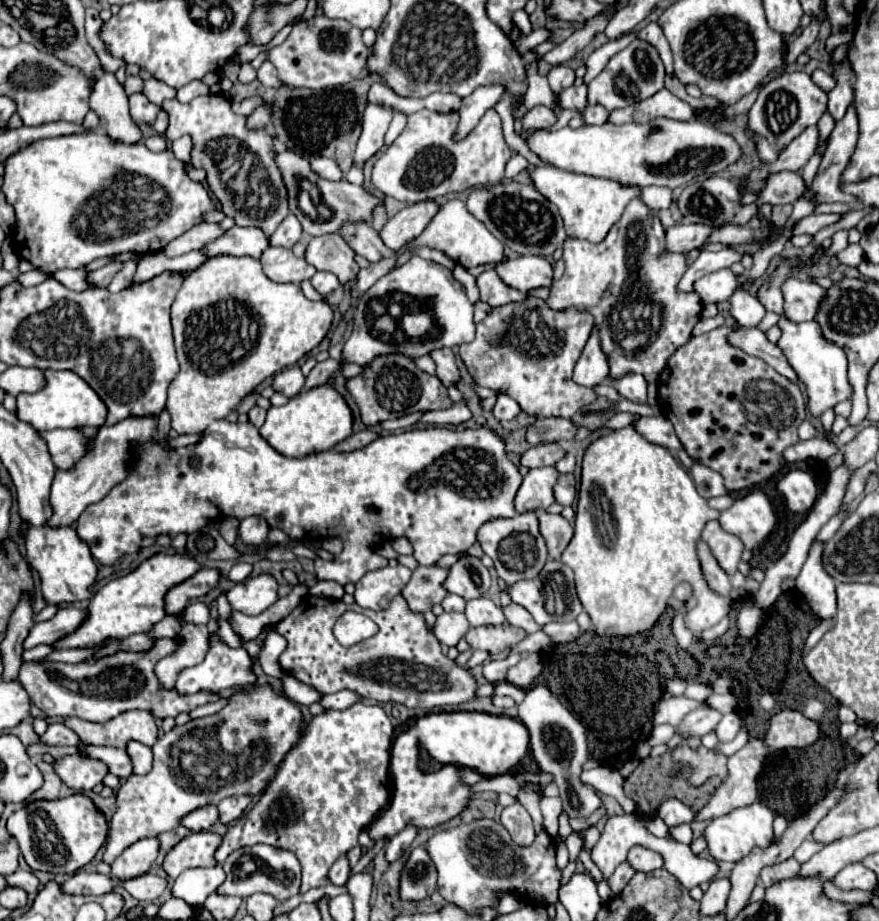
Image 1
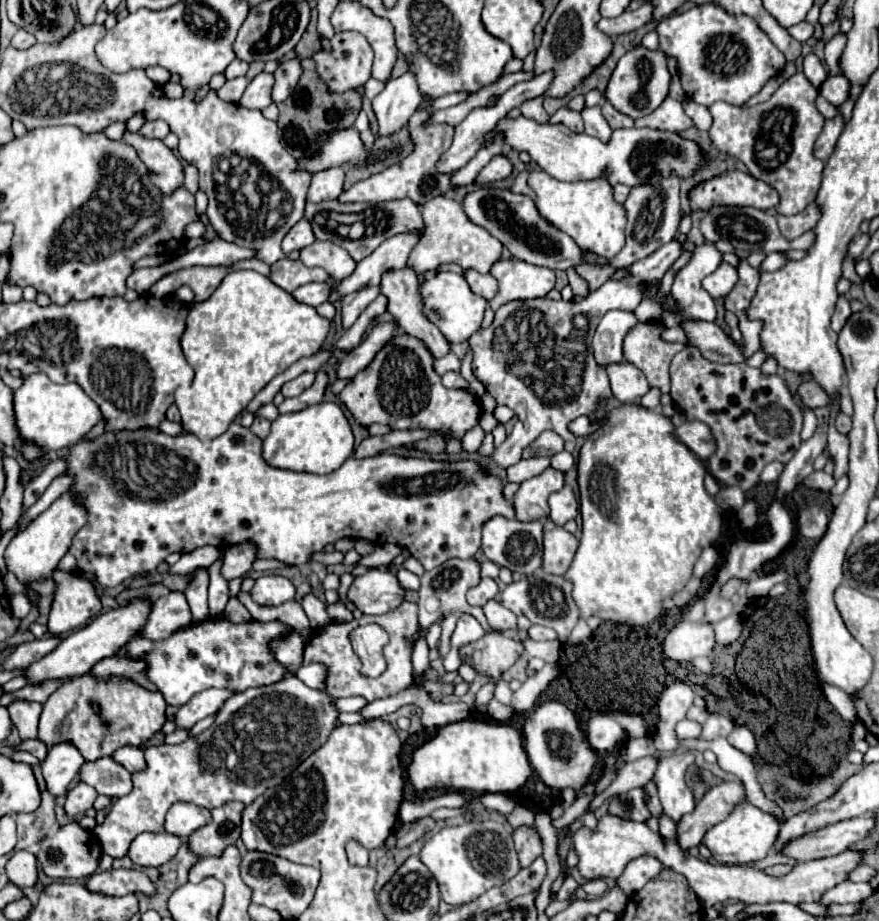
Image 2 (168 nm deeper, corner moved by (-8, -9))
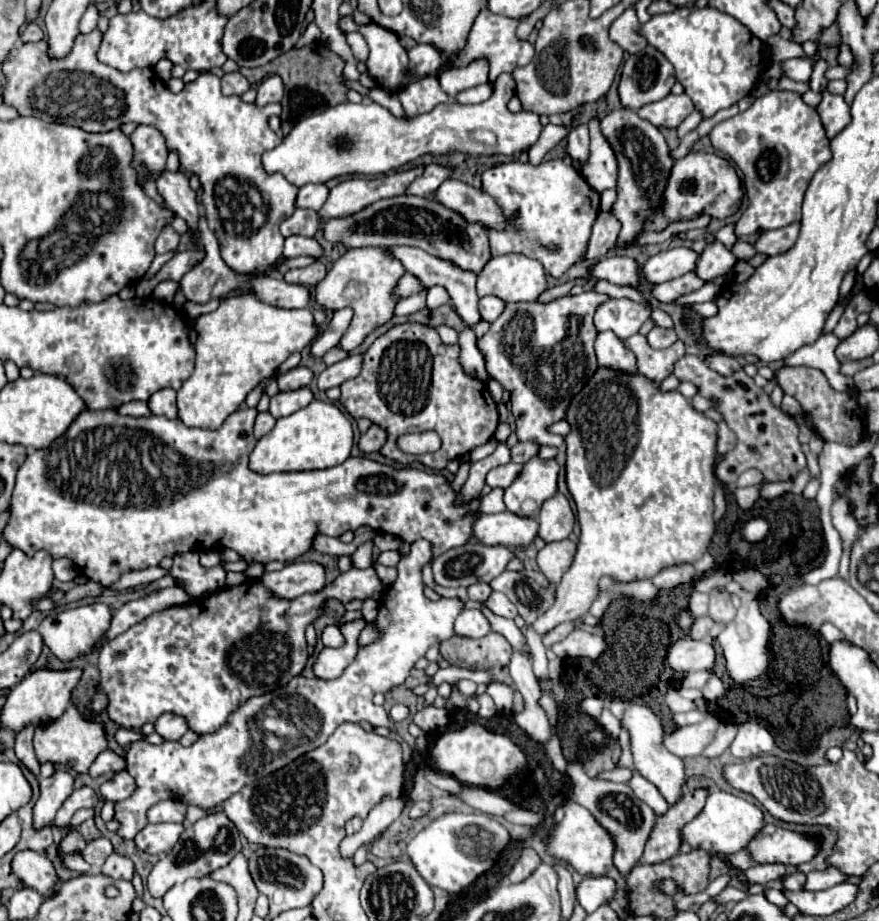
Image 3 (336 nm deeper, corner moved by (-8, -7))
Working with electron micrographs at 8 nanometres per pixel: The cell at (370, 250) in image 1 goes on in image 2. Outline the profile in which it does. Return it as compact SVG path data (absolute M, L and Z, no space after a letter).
M403 268L401 272L385 272L383 276L383 282L381 282L381 292L389 298L389 314L399 322L401 330L423 340L425 346L433 352L435 358L441 358L449 352L449 342L441 336L439 328L427 320L427 316L423 314L423 298L421 298L421 292L419 292L419 284L417 284L417 278L413 276L413 270L411 268Z

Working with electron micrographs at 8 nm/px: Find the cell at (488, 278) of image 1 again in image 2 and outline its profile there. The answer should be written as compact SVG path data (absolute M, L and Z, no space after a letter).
M463 270L463 278L467 280L469 288L475 294L483 296L488 301L493 299L493 296L497 293L497 282L489 274L479 274L475 270Z

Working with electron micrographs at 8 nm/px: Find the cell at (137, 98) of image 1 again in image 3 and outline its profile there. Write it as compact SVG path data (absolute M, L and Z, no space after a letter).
M137 126L135 132L131 134L131 142L135 148L133 166L139 168L139 164L145 162L153 178L157 178L157 174L165 170L165 160L167 160L165 136L155 126Z

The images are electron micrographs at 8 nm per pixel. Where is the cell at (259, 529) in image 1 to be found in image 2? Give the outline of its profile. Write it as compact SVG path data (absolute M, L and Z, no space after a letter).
M239 544L239 546L229 546L225 554L225 562L221 568L221 576L225 580L239 578L251 570L251 564L255 560L255 548L251 544Z

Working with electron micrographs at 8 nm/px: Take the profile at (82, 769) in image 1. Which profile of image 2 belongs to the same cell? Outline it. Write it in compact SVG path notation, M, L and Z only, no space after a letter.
M79 782L73 790L67 792L67 800L65 800L65 812L67 812L67 816L75 818L81 812L89 810L93 806L95 798L97 798L97 792L93 788L89 788L89 784Z

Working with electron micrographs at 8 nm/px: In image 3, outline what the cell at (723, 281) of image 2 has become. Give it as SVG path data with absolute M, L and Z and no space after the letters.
M715 242L701 252L701 260L699 260L699 266L697 266L697 276L703 282L711 282L719 276L729 274L733 270L735 262L737 262L737 258L721 242Z

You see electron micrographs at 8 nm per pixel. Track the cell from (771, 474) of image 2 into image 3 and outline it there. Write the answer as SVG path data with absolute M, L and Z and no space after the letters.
M747 470L739 476L737 480L737 486L757 486L765 480L765 476L759 472L759 470Z

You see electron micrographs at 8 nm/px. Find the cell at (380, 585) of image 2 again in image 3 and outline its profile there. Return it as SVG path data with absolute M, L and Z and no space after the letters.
M351 568L349 572L339 574L335 582L321 592L303 594L295 600L277 600L259 580L249 580L241 586L223 588L215 594L197 598L189 606L175 606L145 618L125 634L105 642L99 654L101 686L109 698L109 718L123 728L141 728L145 722L157 720L165 712L175 712L185 716L189 728L199 736L215 732L241 702L251 696L273 692L301 674L309 658L305 628L321 614L325 598L337 598L343 604L351 600L363 602L367 598L381 602L381 598L385 598L385 584L373 568Z

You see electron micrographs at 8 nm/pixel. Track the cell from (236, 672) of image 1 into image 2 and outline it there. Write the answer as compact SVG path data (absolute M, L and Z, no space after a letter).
M217 688L199 692L197 696L193 696L193 700L189 700L189 704L179 708L179 712L175 714L175 726L181 730L191 730L193 724L199 722L201 718L215 714L229 696L231 696L231 692L217 690Z

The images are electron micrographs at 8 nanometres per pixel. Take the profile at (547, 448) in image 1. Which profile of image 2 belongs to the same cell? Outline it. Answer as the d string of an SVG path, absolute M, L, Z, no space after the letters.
M543 456L529 458L529 460L519 460L517 464L507 468L507 482L521 484L521 482L541 474L545 468L549 468L549 458L543 458Z

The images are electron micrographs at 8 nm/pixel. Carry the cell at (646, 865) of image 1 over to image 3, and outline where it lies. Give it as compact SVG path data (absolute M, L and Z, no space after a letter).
M569 774L573 780L571 786L571 798L575 802L579 802L581 806L585 806L597 820L601 826L605 826L609 830L609 834L613 836L617 848L615 848L615 856L613 862L619 870L619 874L627 880L631 870L639 864L641 854L645 850L645 842L649 840L649 834L653 832L653 822L657 820L655 812L643 802L639 800L633 790L627 784L617 784L617 782L597 782L587 778L585 774L581 776L573 776Z

